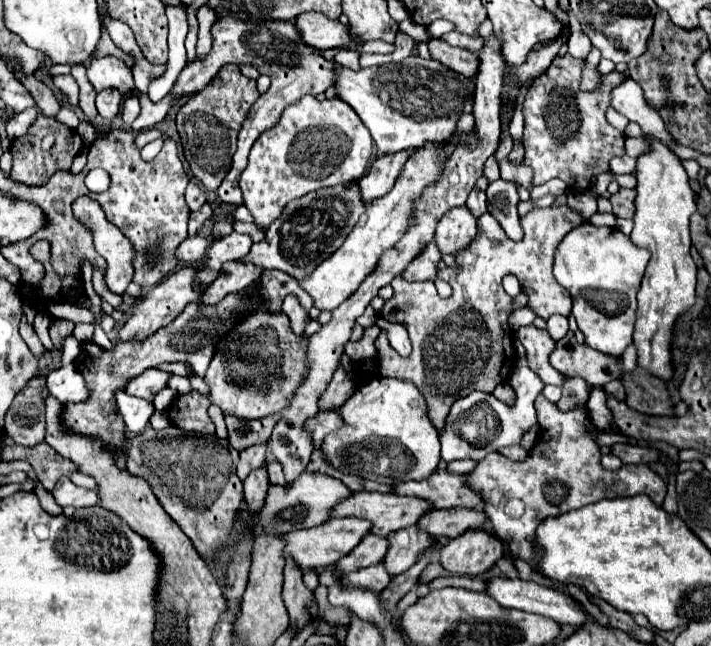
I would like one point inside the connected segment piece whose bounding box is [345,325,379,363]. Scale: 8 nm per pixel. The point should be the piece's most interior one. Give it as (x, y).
(363, 350)

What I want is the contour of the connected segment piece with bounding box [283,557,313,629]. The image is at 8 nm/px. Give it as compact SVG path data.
M287 557L285 561L285 585L283 585L283 601L285 607L289 611L289 617L293 623L299 625L299 629L303 629L309 621L309 615L305 611L305 607L311 603L313 593L305 587L303 579L301 579L301 569L295 565L295 561L291 557Z

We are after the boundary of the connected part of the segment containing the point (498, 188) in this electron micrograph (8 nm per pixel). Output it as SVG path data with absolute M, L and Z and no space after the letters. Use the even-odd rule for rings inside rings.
M497 179L489 183L485 193L487 193L487 211L497 219L497 223L501 225L501 229L507 233L509 239L521 241L523 229L517 215L519 195L517 195L515 183Z

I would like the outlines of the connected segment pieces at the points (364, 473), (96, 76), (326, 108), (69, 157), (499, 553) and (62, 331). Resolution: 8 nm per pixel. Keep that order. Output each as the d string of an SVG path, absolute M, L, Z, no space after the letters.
M373 377L339 409L343 425L323 439L325 461L341 471L379 483L423 481L439 463L439 433L427 421L427 403L407 379Z
M101 57L91 61L91 65L87 65L87 77L95 91L117 89L121 95L135 93L131 67L117 57Z
M305 95L293 103L291 109L285 109L277 125L255 141L239 181L243 205L251 211L255 223L269 227L287 201L321 187L335 187L345 181L361 179L371 153L371 135L349 103L339 97L317 101L315 97Z
M41 115L35 125L29 127L29 131L11 141L11 155L13 155L13 169L11 169L11 179L15 183L23 183L29 187L39 187L49 181L49 177L57 171L69 171L75 155L79 155L83 149L83 139L79 137L77 131L57 123L55 119L47 119Z
M477 529L466 531L457 539L447 539L439 549L439 561L443 569L469 577L489 571L495 561L503 557L503 543L494 536Z
M51 319L51 325L49 325L49 335L53 339L55 345L63 345L65 337L73 333L73 327L75 323L67 321L67 319Z

